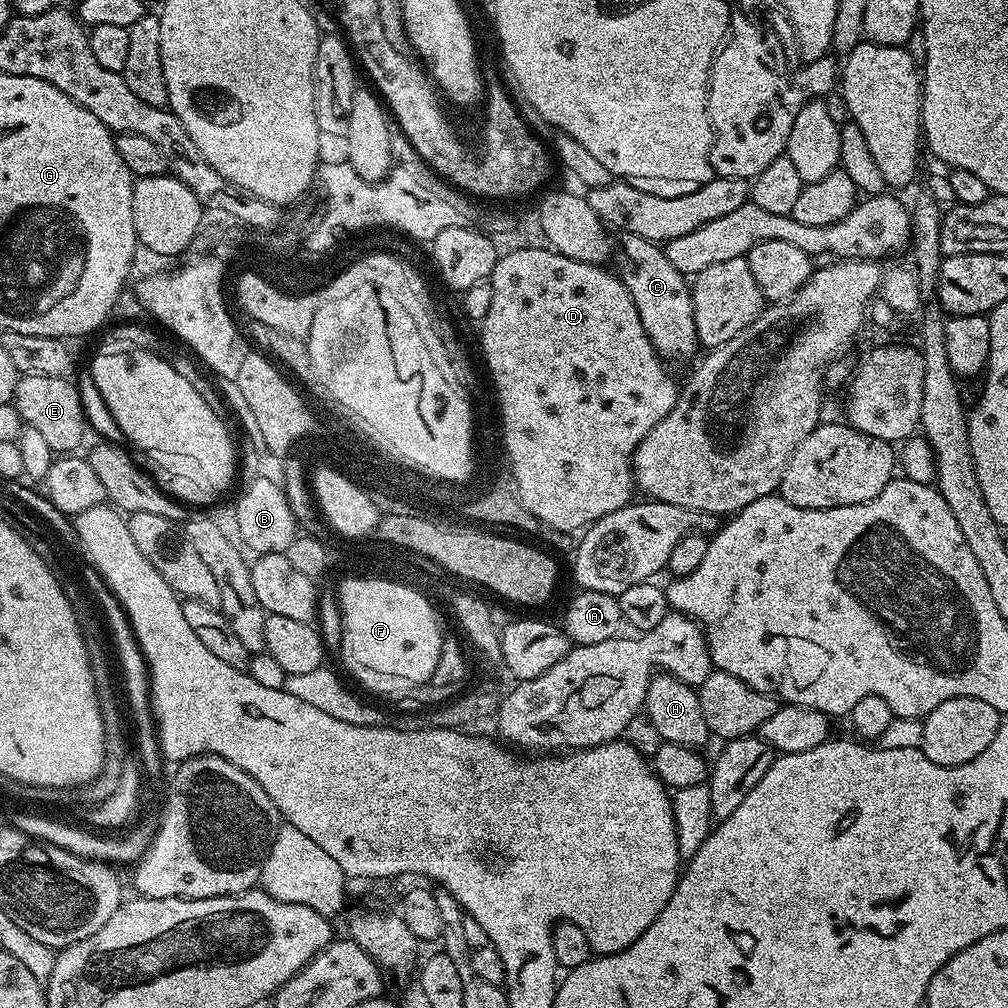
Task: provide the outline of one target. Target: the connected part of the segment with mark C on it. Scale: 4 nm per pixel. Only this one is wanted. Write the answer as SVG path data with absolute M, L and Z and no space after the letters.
M620 232L618 238L620 238L620 244L618 240L614 268L621 282L627 286L634 298L634 306L638 310L638 316L642 318L642 326L646 330L654 350L668 362L690 359L696 351L701 351L702 345L694 322L694 302L689 281L681 272L674 270L674 262L670 262L667 251L657 241L638 238L638 234L629 232Z

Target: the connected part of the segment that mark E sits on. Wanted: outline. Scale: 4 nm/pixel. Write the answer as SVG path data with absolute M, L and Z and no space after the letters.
M42 374L21 376L16 384L14 403L25 425L42 433L54 454L72 454L86 429L84 400L71 379L46 378Z

